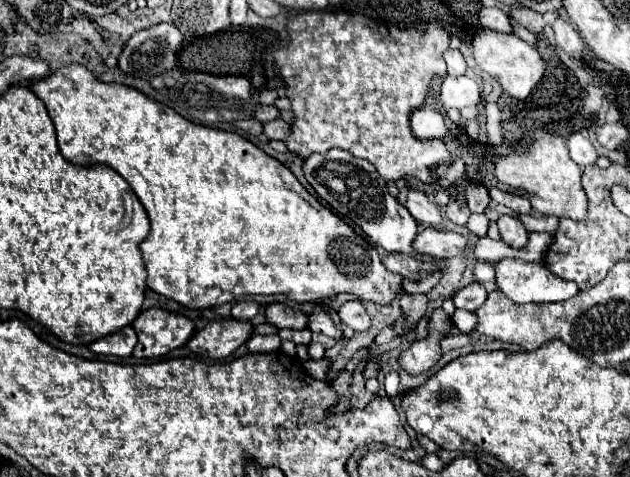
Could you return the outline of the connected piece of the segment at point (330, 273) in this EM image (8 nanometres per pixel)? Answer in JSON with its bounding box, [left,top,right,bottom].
[32,65,404,309]

